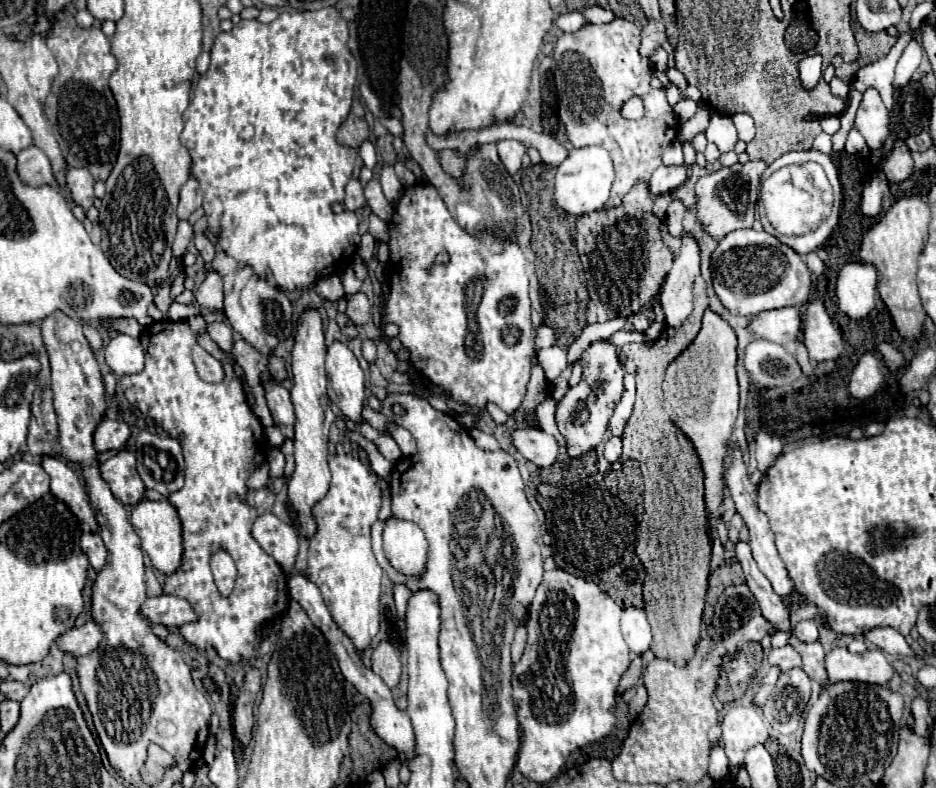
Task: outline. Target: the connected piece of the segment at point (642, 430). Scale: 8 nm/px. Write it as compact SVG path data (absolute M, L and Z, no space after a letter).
M704 279L696 281L694 287L694 311L688 317L688 323L680 327L680 331L672 331L666 327L660 335L660 339L652 347L642 347L642 344L626 344L621 349L627 357L626 368L638 368L635 375L636 403L632 409L632 415L626 423L626 429L622 433L624 451L622 459L636 459L642 469L644 477L644 519L640 523L640 535L636 545L636 555L646 567L646 579L644 579L644 605L646 615L652 625L652 653L660 659L668 659L682 667L692 655L694 647L700 639L700 623L702 623L702 611L704 611L704 599L706 599L706 587L708 587L708 575L710 575L710 559L712 559L712 531L708 527L708 511L704 501L704 471L700 465L700 457L692 445L692 441L672 423L668 411L664 409L662 399L662 381L666 375L666 367L696 339L700 327L702 327L702 315L708 307L708 295L706 295L706 283Z

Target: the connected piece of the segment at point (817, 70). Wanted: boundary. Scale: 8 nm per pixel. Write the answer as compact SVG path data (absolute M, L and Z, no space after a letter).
M818 53L802 57L798 61L798 73L800 73L800 85L806 91L812 91L822 79L822 57Z

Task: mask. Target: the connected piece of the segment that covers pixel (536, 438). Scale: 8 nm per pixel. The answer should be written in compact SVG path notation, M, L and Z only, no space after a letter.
M522 427L511 433L512 443L518 449L518 453L532 461L538 467L550 467L556 461L558 455L558 443L552 435L546 435L544 431L536 427Z

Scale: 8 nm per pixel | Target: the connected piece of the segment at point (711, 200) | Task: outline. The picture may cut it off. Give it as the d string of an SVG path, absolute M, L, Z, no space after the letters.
M748 161L746 165L736 163L732 167L722 167L720 171L698 179L698 183L696 183L698 219L700 219L700 223L704 223L704 229L712 237L722 239L724 235L728 235L736 229L752 227L760 177L766 171L766 167L768 165L764 161Z

